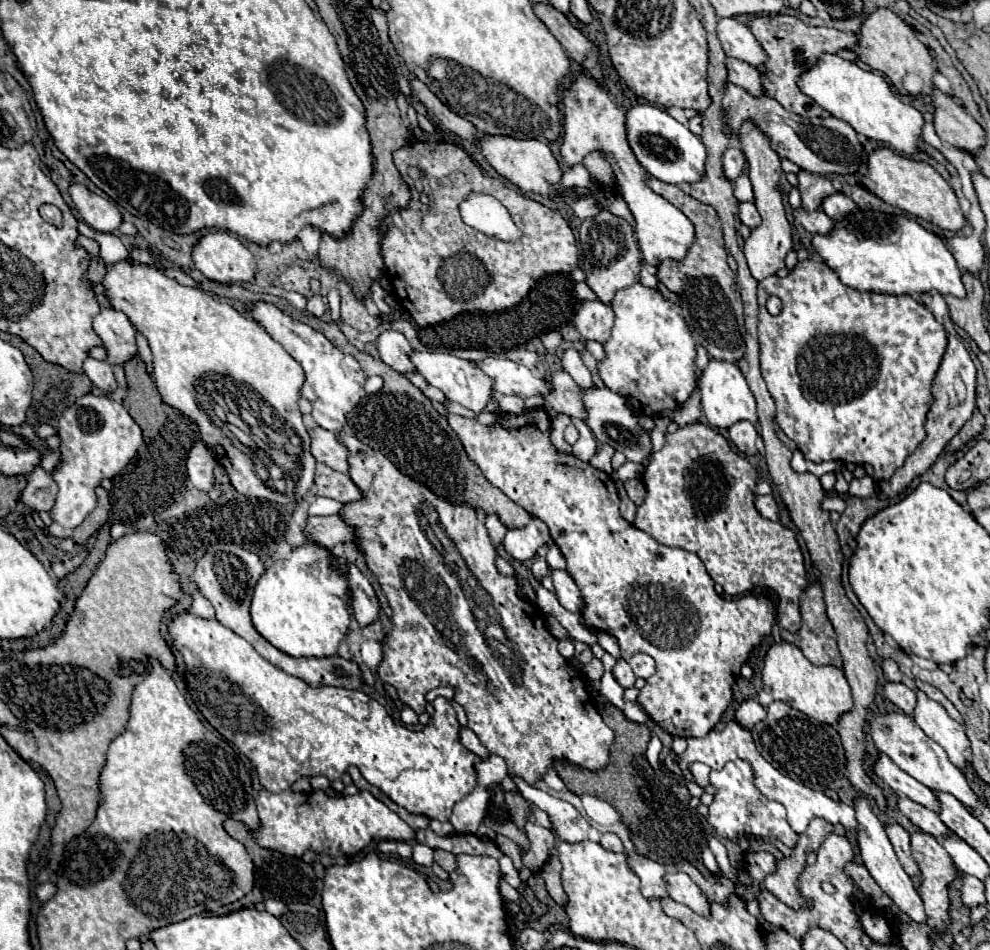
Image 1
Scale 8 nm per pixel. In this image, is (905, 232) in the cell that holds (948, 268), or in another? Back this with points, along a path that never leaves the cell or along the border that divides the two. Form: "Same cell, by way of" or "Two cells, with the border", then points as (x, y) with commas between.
Same cell, by way of (937, 263)

